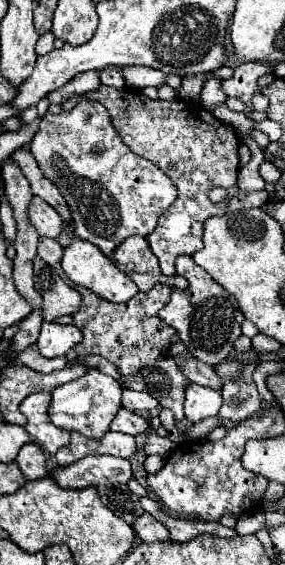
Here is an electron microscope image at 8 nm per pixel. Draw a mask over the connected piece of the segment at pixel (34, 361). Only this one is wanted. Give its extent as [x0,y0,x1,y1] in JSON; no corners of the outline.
[19,344,69,374]

